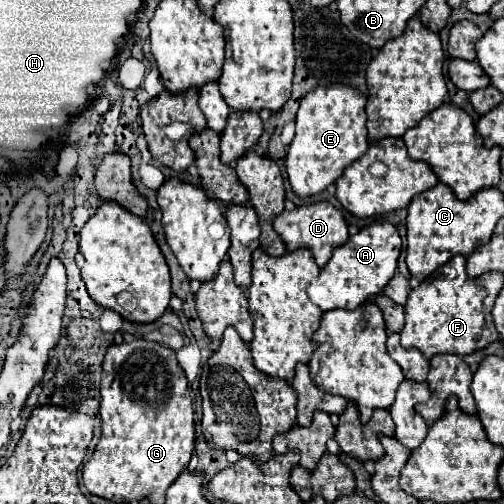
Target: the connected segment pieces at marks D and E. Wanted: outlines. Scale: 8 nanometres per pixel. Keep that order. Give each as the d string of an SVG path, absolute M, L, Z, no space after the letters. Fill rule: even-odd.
M317 201L317 203L311 203L311 205L295 207L293 211L283 211L273 219L273 227L283 237L283 241L287 243L287 251L307 247L307 249L313 251L315 263L319 267L323 267L329 261L331 251L335 247L343 245L349 239L349 229L347 229L343 213L335 205L331 205L329 201Z
M327 85L317 87L301 99L297 111L297 133L287 147L287 175L293 191L299 197L309 197L323 191L327 185L335 183L343 169L359 159L369 149L367 137L367 97L353 89L351 85Z

